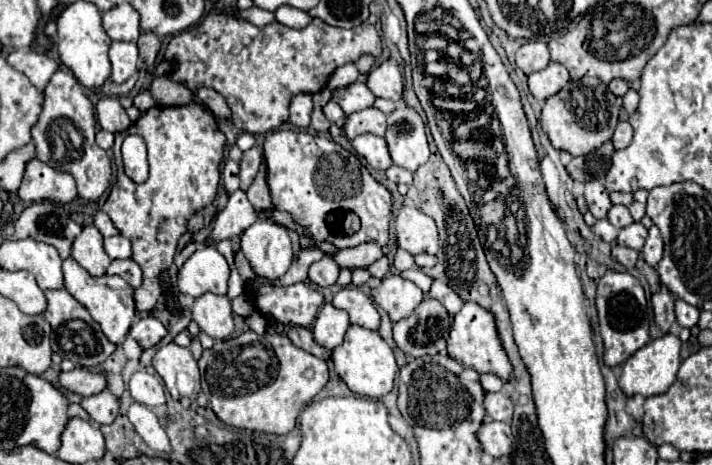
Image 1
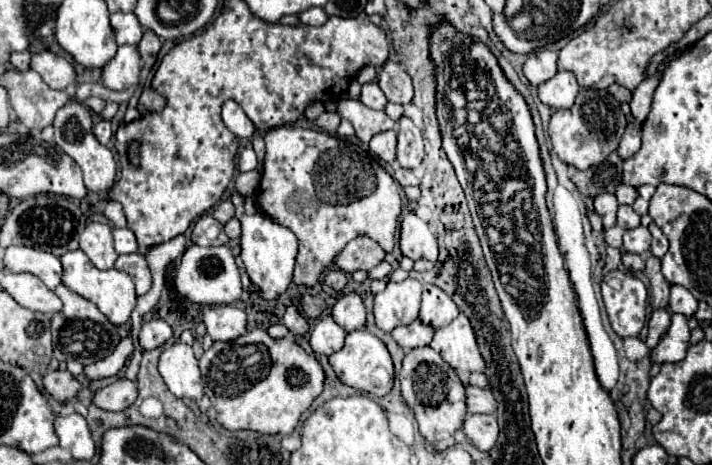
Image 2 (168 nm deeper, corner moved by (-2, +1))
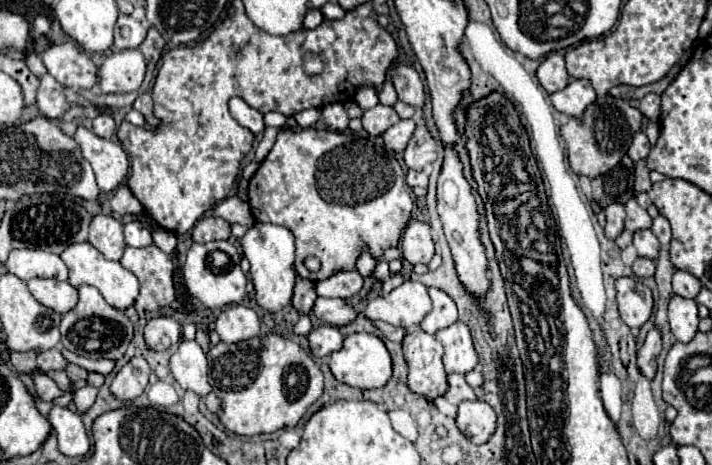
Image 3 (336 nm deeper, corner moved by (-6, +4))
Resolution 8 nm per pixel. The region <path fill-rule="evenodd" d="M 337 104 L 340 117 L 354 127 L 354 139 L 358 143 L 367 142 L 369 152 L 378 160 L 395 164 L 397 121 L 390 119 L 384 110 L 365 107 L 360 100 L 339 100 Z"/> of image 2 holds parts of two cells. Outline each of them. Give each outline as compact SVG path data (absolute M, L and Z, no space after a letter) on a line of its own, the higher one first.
M339 100L337 104L340 117L352 123L358 143L370 142L377 133L397 130L397 121L390 119L384 110L365 107L360 100Z
M397 130L377 133L367 144L369 152L378 160L392 165L396 163Z

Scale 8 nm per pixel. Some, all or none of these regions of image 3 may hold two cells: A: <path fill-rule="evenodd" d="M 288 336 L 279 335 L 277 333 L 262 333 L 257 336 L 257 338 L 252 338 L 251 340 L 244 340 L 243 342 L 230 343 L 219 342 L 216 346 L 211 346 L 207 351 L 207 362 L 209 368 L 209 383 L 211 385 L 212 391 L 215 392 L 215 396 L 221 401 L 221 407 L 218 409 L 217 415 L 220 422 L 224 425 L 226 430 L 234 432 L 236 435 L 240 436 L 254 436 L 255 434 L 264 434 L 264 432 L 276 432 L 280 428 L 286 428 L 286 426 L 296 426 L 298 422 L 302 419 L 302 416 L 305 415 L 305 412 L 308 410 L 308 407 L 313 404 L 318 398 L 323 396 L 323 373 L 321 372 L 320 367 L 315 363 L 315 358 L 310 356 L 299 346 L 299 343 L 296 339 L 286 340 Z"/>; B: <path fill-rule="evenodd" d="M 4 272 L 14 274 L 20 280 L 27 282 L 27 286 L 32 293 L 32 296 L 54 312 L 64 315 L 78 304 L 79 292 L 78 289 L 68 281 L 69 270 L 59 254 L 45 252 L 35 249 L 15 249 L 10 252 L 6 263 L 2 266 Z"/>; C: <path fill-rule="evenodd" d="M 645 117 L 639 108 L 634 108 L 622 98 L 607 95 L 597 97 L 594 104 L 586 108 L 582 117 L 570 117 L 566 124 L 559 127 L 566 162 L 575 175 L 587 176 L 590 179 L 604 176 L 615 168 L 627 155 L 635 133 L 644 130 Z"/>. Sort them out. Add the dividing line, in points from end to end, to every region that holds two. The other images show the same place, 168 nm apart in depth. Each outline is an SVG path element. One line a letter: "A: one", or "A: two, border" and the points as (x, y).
A: one
B: two, border (67, 281), (58, 280), (53, 277), (33, 277), (27, 283)
C: one

